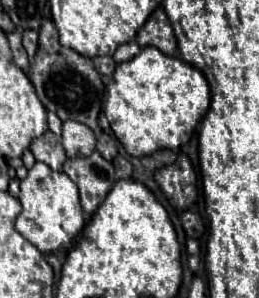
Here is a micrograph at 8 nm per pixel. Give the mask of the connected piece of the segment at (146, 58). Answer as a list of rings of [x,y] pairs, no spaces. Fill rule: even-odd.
[[[153,46],[117,64],[107,94],[105,116],[113,134],[131,156],[147,156],[163,148],[177,150],[187,144],[195,126],[205,118],[211,102],[209,84],[197,68],[177,56],[161,54]]]

